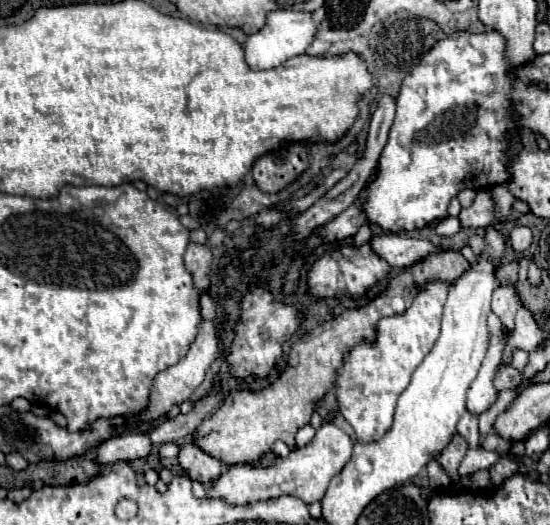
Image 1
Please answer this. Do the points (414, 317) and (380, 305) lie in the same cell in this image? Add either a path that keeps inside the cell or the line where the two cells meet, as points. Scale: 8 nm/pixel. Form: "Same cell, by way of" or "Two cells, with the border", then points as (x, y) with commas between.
Two cells, with the border (363, 341), (372, 342), (376, 336), (377, 322), (382, 317), (406, 312), (406, 309), (410, 308), (416, 293), (426, 283), (432, 282)

